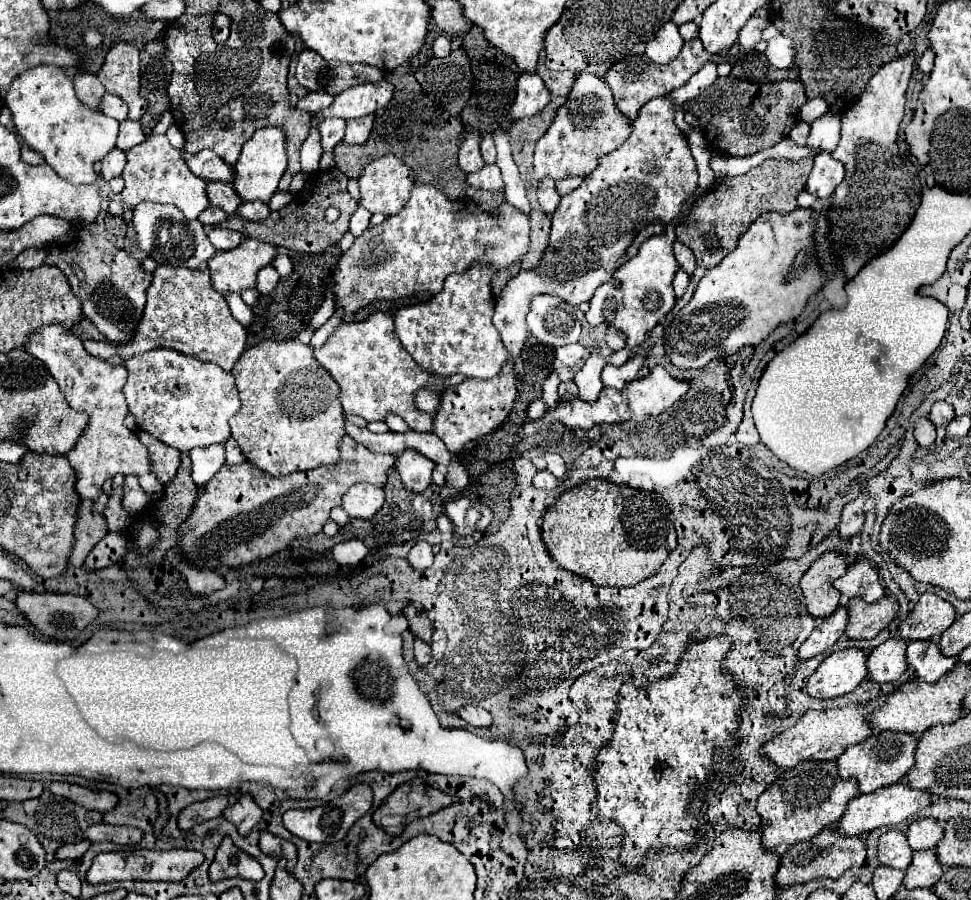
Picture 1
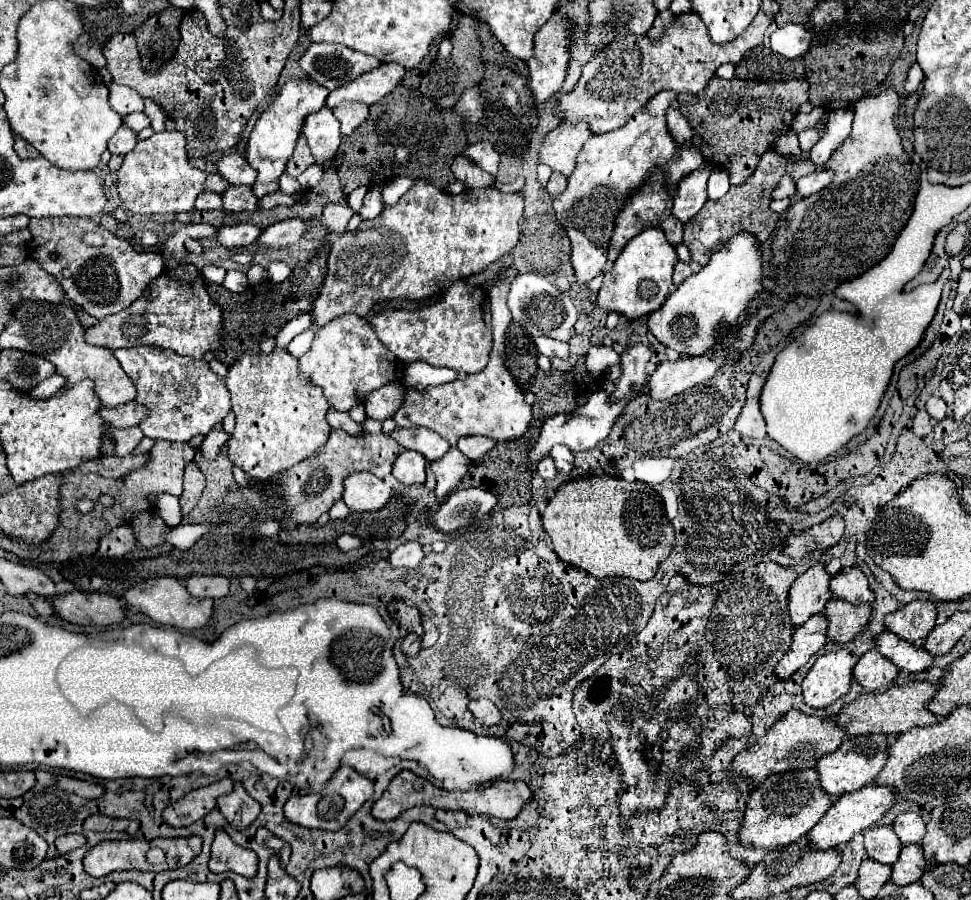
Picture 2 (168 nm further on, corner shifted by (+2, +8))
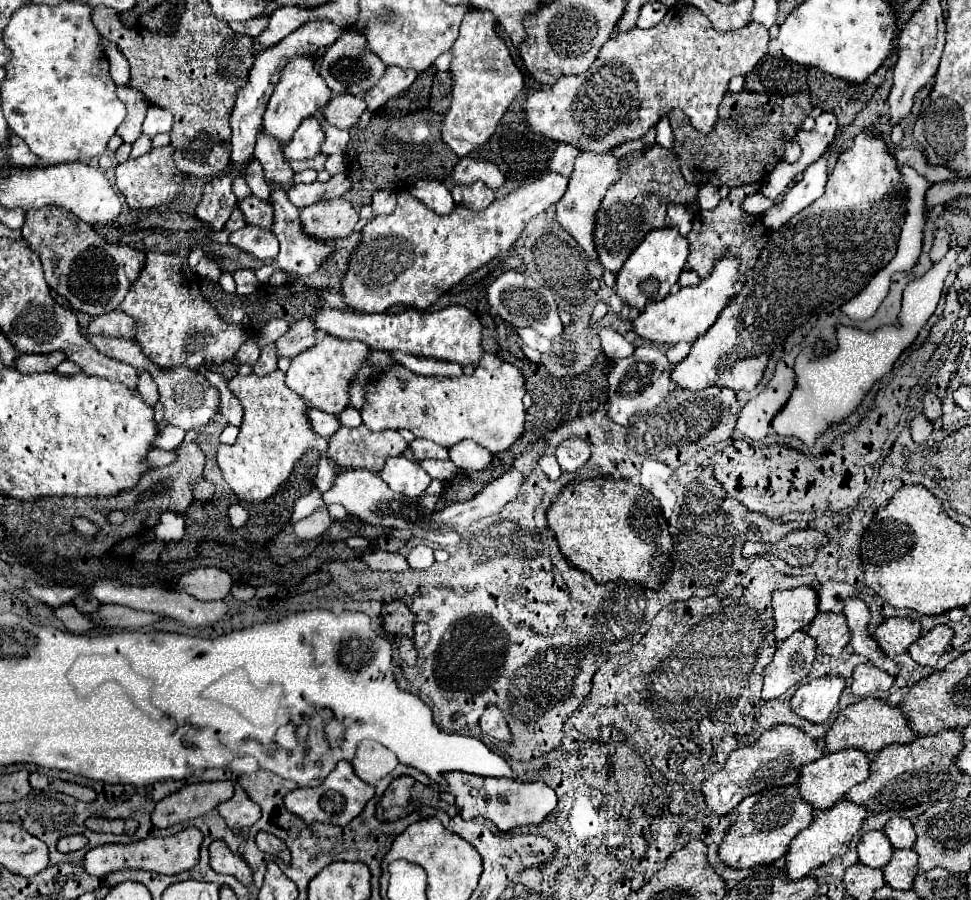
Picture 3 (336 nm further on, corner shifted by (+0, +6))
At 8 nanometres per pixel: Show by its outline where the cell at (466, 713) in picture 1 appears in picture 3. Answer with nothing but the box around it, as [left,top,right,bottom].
[479,705,511,741]

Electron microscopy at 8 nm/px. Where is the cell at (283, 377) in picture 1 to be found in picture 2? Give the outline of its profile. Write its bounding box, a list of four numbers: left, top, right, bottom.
[225,349,331,481]

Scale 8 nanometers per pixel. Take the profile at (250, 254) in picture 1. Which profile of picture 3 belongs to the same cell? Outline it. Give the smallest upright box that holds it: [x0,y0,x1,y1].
[301,199,359,241]

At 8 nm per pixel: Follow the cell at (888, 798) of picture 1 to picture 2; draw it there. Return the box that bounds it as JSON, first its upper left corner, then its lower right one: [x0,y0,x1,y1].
[807,785,899,849]

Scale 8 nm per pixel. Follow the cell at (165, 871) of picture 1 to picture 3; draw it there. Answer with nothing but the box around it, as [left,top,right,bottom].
[83,827,203,877]

